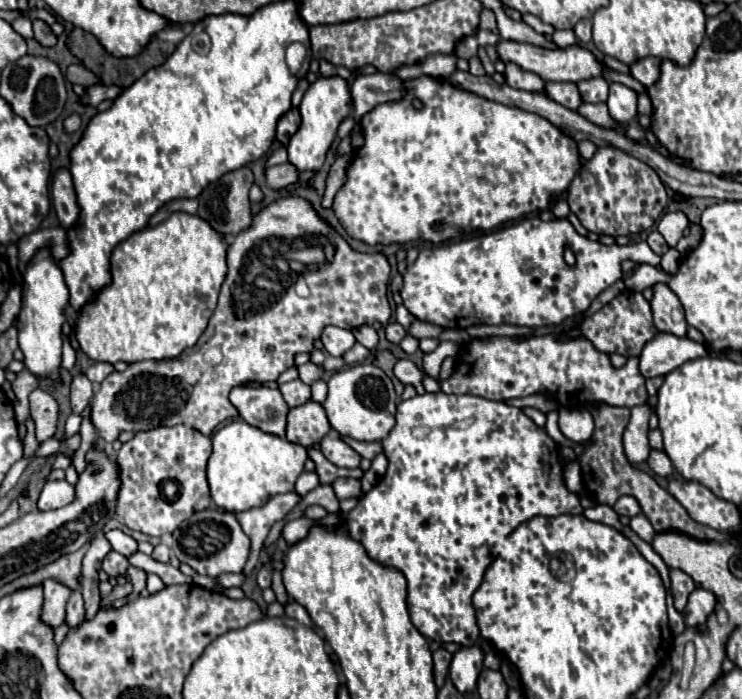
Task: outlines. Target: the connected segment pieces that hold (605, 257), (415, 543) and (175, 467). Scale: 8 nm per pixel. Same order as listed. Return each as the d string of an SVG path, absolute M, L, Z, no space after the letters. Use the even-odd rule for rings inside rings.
M524 219L516 225L502 227L496 233L464 241L452 241L442 247L420 251L418 259L408 267L404 275L404 287L400 295L404 307L416 319L440 325L444 329L448 327L468 329L472 325L502 325L502 323L544 327L586 311L598 293L602 293L622 277L620 263L624 259L632 259L636 263L648 263L654 267L660 265L660 255L656 255L644 241L632 245L616 245L616 243L604 245L600 241L590 241L588 237L578 235L568 219L554 219L554 221ZM564 247L570 247L576 255L574 269L570 269L564 261Z
M444 391L422 393L422 395L416 395L412 399L402 401L398 405L398 411L396 411L396 425L390 431L390 435L382 441L382 447L384 447L384 453L388 457L388 469L380 477L380 481L364 495L364 499L360 499L358 505L348 513L348 519L346 519L348 535L362 543L362 547L366 549L366 555L370 559L374 559L376 563L380 563L384 567L394 567L396 571L400 571L406 577L408 613L410 613L414 627L424 637L434 639L438 643L458 643L458 645L476 643L480 633L478 633L478 627L476 627L476 613L474 613L474 607L472 607L472 595L478 589L478 585L482 583L486 567L494 559L494 545L500 543L502 539L506 539L522 521L528 521L536 515L556 517L556 515L564 515L564 513L580 515L584 511L580 501L578 501L578 495L570 493L564 485L562 461L560 461L560 455L558 455L558 447L546 435L546 431L536 427L534 421L530 417L526 417L522 413L522 409L518 409L518 407L510 407L502 401L490 401L490 399L476 397L476 395L446 395Z
M158 427L156 431L138 431L136 437L118 451L120 465L120 495L116 513L124 517L124 523L132 531L142 531L146 535L160 537L164 533L172 533L184 519L192 517L196 511L206 509L212 499L208 495L208 481L204 479L204 467L208 455L212 453L212 441L190 427Z

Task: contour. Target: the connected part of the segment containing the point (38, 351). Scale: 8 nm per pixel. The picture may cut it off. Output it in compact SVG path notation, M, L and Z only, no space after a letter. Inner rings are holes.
M42 249L24 271L22 311L18 315L18 341L24 353L24 365L36 377L58 381L60 355L62 355L62 323L66 321L64 309L68 307L68 287L60 267L50 259L48 249Z

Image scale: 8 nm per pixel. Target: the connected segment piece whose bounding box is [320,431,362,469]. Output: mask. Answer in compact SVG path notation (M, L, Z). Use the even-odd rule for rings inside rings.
M330 431L322 443L320 443L320 451L324 453L324 457L334 463L336 467L348 467L348 469L354 469L360 465L360 455L356 455L356 451L346 445L340 435L336 431Z

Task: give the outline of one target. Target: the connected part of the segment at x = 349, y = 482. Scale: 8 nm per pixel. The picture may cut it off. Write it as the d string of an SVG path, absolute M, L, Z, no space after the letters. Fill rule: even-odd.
M336 479L332 483L332 489L338 499L360 497L360 481L358 479Z

